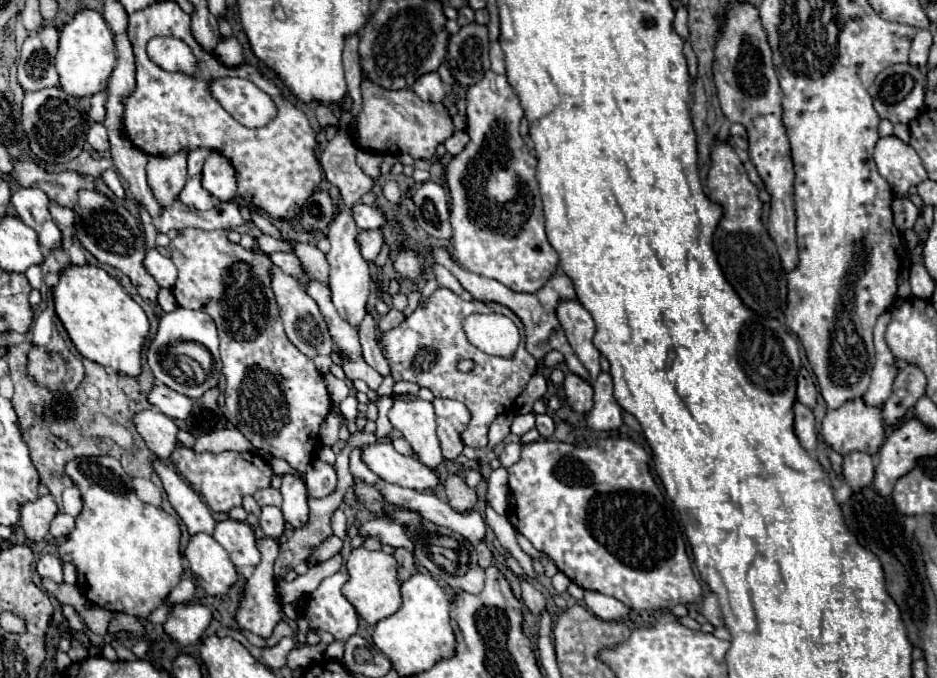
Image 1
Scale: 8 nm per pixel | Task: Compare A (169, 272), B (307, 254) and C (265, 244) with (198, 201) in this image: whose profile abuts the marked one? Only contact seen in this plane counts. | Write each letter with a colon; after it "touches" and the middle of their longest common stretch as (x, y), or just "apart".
A: apart
B: apart
C: apart

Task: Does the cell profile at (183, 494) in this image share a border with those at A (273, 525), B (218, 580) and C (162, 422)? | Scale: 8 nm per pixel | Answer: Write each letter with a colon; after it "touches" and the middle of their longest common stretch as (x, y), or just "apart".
A: apart
B: touches (203, 532)
C: touches (161, 459)

